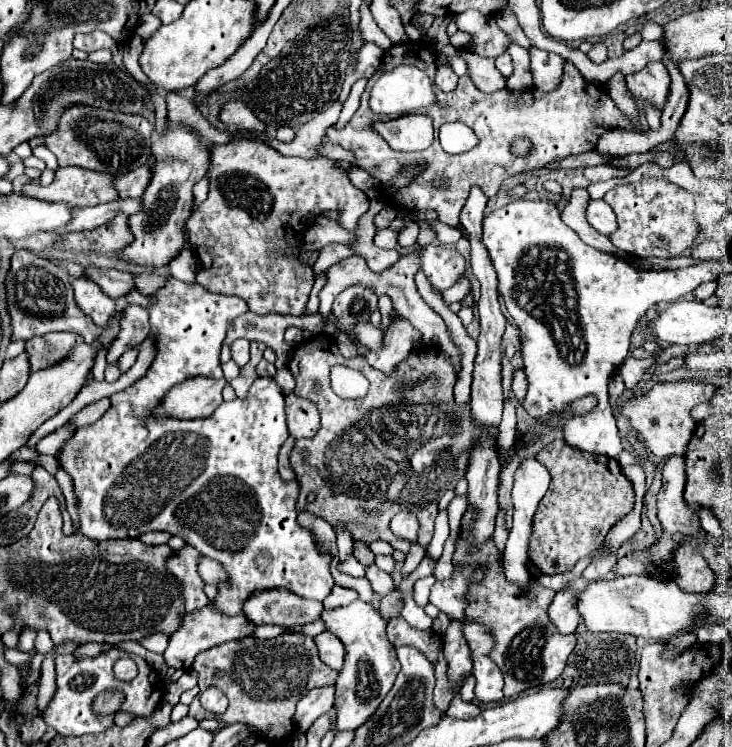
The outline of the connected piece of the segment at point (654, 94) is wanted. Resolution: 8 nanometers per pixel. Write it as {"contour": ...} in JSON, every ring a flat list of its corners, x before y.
{"contour":[[663,62,647,64,643,72,627,74,625,82,633,96,639,96,641,100,649,100,655,106,663,108,667,92,669,92,669,72]]}

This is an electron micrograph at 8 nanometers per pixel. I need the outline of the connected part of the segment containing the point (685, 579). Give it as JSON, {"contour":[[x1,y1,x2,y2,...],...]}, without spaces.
{"contour":[[685,540,675,548,675,576,673,580,685,592,707,592,715,588,715,574,711,572,707,560,699,556,699,544,695,540]]}

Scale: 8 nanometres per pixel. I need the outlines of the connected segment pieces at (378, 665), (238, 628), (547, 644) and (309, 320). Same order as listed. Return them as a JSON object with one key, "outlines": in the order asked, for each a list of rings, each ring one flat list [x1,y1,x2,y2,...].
{"outlines":[[[357,599,349,606,341,606,333,610,325,608,321,622,331,634,335,634,343,642,345,652,347,652,347,658,343,660,343,668,339,670,339,676,335,682,337,728,355,730,381,704,385,694,391,690,401,666,395,656,395,648,389,644,385,636,387,622,379,616,377,610,373,610,370,603]],[[205,606,197,612,191,612,183,618,183,624,179,626,179,630,175,630,171,636,169,636,169,648,165,650,165,662,167,666,173,666,173,668,181,668,181,670,189,670,195,656,199,652,205,652,207,648,213,648,213,646,219,646,223,642,229,642,229,640,239,640,243,636,249,636,253,632,253,624,245,618,245,616,225,616,221,614,219,610,215,610,213,606]],[[491,540,485,546,481,546,479,554,471,554,465,548,465,544,459,544,455,554,453,554,453,564,459,566,459,568,461,566,469,566,469,568,481,566,483,568,483,580,481,582,473,582,469,586,469,594,467,594,469,606,465,608,465,616,467,616,467,620,473,620,473,622,483,624,485,628,489,628,489,632,495,638,495,648,491,652,491,660,495,660,495,664,499,664,499,670,503,672,503,680,505,680,503,694,505,694,505,698,513,698,513,696,517,696,523,690,529,690,529,688,539,686,539,684,553,682,563,672,567,656,575,648,575,636,573,634,569,634,569,636,559,634,555,630,555,626,547,620,547,606,551,604,551,600,555,596,555,590,541,588,533,580,529,582,527,588,519,588,515,584,509,584,505,580,505,576,503,576,503,566,497,560,497,548,495,548,495,544]],[[245,312,243,316,239,316,225,338,225,344,231,346,235,340,245,338,245,340,259,340,265,342,267,346,275,348,277,352,277,368,287,366,291,350,285,344,284,332,288,326,302,325,302,330,322,331,324,329,324,321,319,313,315,315,283,315,283,314,267,314,267,316,259,316,253,312]]]}

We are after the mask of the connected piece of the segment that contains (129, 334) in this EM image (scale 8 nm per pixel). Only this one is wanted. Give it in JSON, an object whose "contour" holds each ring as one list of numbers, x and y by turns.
{"contour":[[127,306,121,318,119,340,115,340,115,344,111,344,111,350,107,352,107,364,117,364,119,356,129,348,137,348,147,338,147,334,149,334,147,310,141,306]]}

